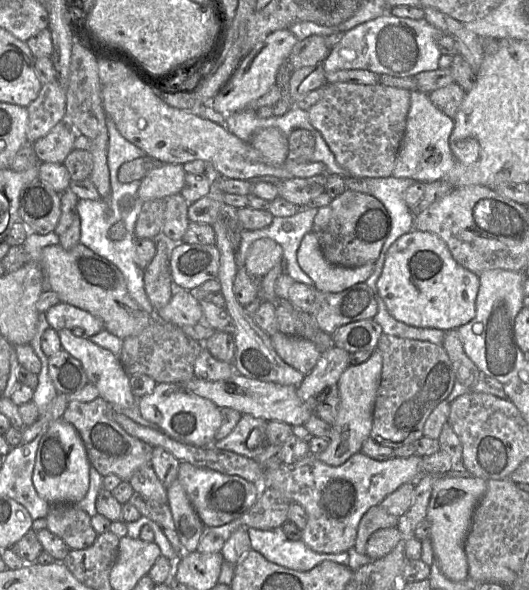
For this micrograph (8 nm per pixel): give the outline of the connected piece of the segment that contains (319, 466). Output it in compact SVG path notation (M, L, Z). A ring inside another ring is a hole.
M358 452L345 463L331 466L309 453L296 462L265 468L262 487L277 489L304 508L307 524L302 529L301 541L311 550L341 553L354 546L359 522L370 508L379 505L401 485L418 479L421 461L422 457L417 454L380 461Z

